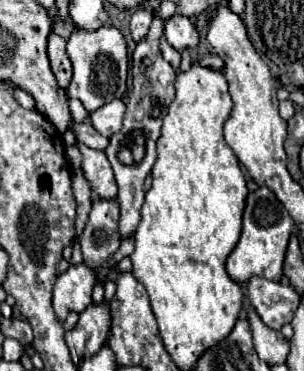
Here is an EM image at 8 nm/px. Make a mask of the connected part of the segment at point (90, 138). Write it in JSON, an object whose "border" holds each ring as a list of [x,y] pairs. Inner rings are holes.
{"border":[[[85,120],[85,122],[73,122],[71,132],[75,134],[75,138],[77,138],[79,144],[85,144],[85,146],[95,148],[95,150],[105,150],[107,144],[109,144],[109,138],[101,136],[101,134],[91,126],[89,120]]]}

